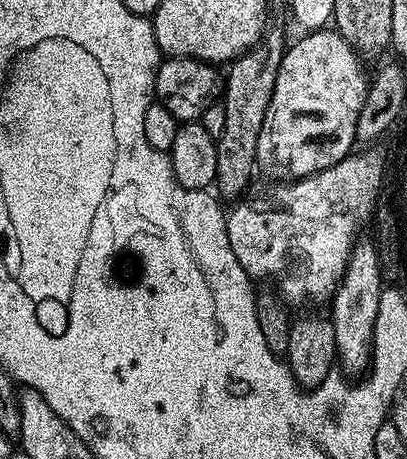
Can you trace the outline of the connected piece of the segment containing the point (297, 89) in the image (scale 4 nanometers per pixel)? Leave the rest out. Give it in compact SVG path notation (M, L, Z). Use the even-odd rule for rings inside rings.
M318 29L302 36L298 43L284 48L271 105L267 105L267 117L263 117L263 129L259 129L257 166L273 181L306 179L344 159L357 143L355 125L359 121L359 109L363 109L367 86L367 75L361 72L362 60L335 29Z

